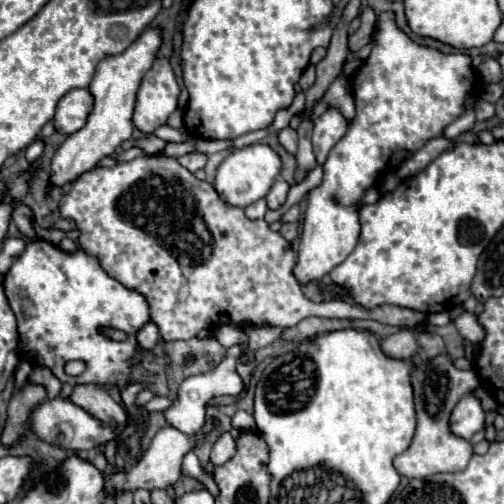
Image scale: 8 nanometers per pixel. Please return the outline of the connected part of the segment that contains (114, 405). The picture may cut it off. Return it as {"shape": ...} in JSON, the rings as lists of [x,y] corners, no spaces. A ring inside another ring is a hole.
{"shape":[[[75,385],[71,393],[71,401],[103,421],[105,425],[127,425],[127,411],[99,385]]]}

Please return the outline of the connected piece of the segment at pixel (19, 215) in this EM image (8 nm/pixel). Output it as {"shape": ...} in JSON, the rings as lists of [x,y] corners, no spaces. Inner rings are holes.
{"shape":[[[19,205],[19,207],[13,209],[13,221],[17,223],[19,231],[25,233],[27,237],[33,237],[35,235],[33,229],[31,229],[31,215],[33,213],[31,213],[31,209],[27,205]]]}

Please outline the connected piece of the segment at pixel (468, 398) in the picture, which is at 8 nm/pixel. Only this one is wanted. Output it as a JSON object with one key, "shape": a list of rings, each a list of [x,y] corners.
{"shape":[[[473,393],[465,395],[455,405],[455,409],[451,413],[449,429],[453,435],[463,437],[463,439],[471,439],[477,431],[485,429],[485,413],[481,409],[479,399],[473,397]]]}

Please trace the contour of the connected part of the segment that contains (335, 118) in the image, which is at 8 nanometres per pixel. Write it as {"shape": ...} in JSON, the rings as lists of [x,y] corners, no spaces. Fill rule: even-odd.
{"shape":[[[329,107],[319,119],[313,121],[313,151],[319,163],[325,163],[329,151],[345,137],[349,121],[337,107]]]}

